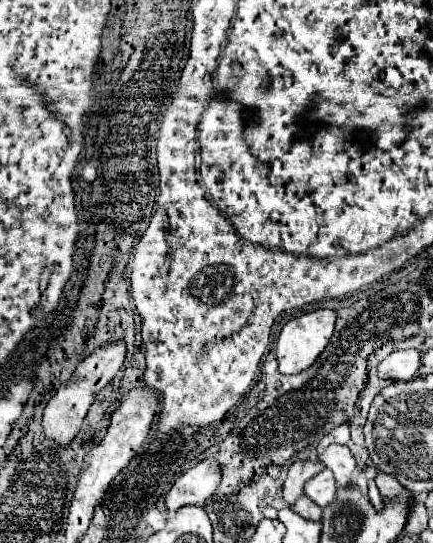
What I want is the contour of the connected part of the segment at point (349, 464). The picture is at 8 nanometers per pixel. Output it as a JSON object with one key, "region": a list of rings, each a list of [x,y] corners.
{"region":[[[331,444],[321,456],[319,460],[333,470],[339,488],[349,488],[353,484],[353,476],[357,472],[357,462],[351,454],[351,450],[347,446],[341,444]]]}

